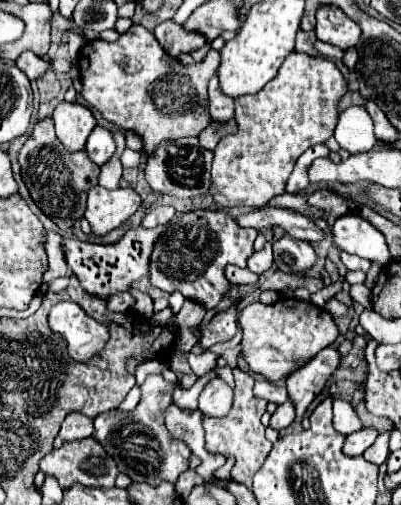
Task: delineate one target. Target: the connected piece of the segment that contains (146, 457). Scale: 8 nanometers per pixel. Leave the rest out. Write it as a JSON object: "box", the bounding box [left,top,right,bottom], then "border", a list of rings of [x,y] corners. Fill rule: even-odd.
{"box":[93,374,191,486],"border":[[[153,374],[145,380],[141,402],[135,410],[103,412],[95,418],[93,436],[103,444],[107,454],[113,456],[119,472],[135,482],[147,482],[151,486],[157,486],[163,480],[175,482],[177,476],[189,468],[191,450],[181,440],[175,440],[163,424],[163,412],[173,404],[173,390],[177,386],[179,382],[167,382],[163,376]]]}

